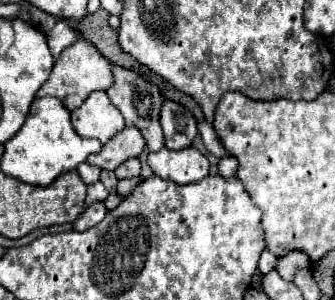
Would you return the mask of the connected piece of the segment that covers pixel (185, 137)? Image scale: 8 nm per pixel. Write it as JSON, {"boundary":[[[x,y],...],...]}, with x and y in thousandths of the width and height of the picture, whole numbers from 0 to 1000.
{"boundary":[[[493,333],[481,353],[481,427],[493,447],[493,493],[504,500],[546,500],[570,487],[582,447],[588,447],[588,407],[576,380],[510,333]]]}

